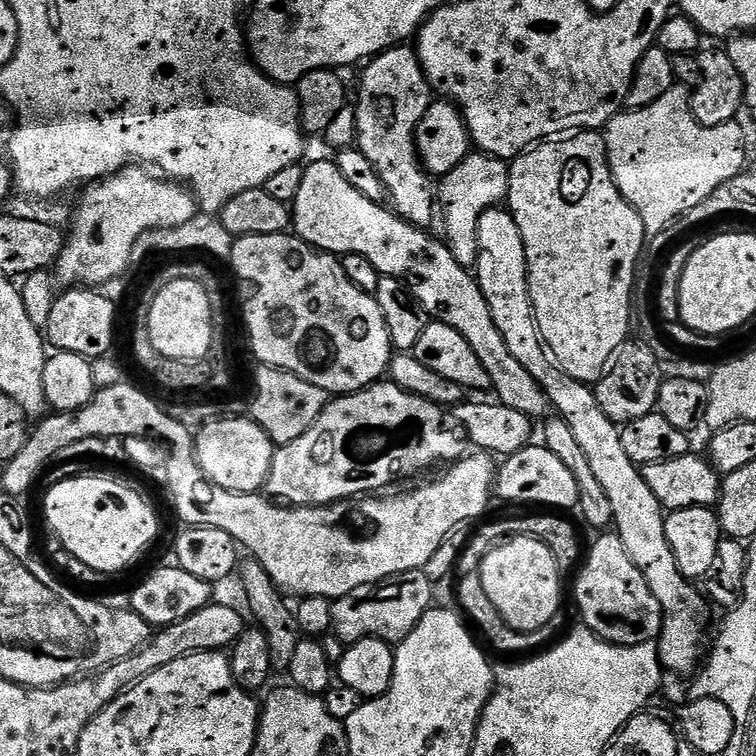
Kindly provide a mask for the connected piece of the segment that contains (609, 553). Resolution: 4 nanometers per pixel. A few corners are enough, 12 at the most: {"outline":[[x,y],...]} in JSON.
{"outline":[[615,534],[576,580],[583,627],[611,644],[653,643],[662,606]]}

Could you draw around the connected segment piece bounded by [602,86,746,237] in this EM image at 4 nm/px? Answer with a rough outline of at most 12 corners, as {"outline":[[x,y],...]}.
{"outline":[[689,89],[602,135],[649,237],[746,167],[740,122],[709,128]]}

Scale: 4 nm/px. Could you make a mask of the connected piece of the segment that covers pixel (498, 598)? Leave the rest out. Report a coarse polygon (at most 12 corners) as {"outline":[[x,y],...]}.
{"outline":[[521,536],[478,571],[514,630],[557,619],[562,573],[542,542]]}

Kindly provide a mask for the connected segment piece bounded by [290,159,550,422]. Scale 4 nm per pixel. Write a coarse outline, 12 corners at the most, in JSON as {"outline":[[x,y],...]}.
{"outline":[[305,167],[291,227],[366,258],[458,330],[499,403],[534,422],[548,395],[510,354],[475,275],[443,239]]}

